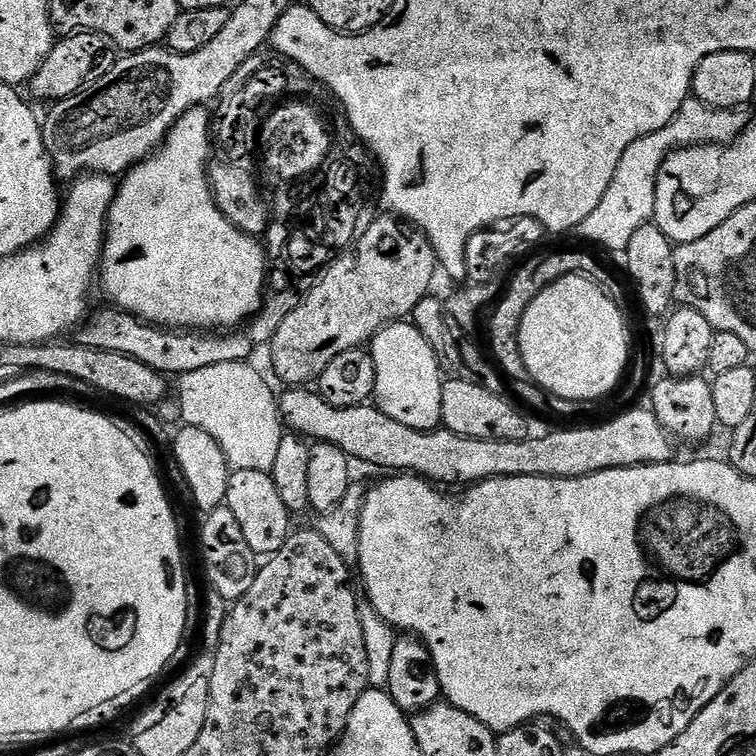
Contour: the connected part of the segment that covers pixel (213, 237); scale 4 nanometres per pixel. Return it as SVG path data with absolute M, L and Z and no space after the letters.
M207 107L191 108L168 132L168 137L160 143L159 148L147 156L146 159L128 169L126 175L119 181L116 197L108 211L108 222L104 233L104 253L100 255L98 269L98 284L104 287L111 303L121 312L130 312L133 316L144 321L145 324L154 324L158 328L173 330L231 330L239 328L249 317L254 316L260 309L266 291L266 277L270 271L269 261L266 259L265 247L255 236L248 236L238 230L222 210L218 210L215 198L208 185L208 157L214 147L214 141L208 137L210 132L210 114Z

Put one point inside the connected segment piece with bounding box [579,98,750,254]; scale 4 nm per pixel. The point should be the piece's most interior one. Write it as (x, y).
(630, 201)

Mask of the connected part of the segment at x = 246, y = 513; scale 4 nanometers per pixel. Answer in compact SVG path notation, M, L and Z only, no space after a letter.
M236 470L228 477L228 489L226 490L226 507L234 519L238 521L238 527L242 529L242 538L246 538L246 546L256 553L257 557L267 558L273 556L286 542L290 534L288 519L290 513L288 507L282 502L278 490L274 487L274 478L271 472L262 470Z

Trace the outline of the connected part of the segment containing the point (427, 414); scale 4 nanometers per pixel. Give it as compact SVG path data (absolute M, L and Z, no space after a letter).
M397 322L385 324L370 341L370 351L374 370L376 371L376 395L374 397L375 407L381 408L388 413L390 418L401 419L405 422L414 422L414 426L423 432L430 432L440 424L440 391L444 385L442 375L440 376L440 360L438 352L432 348L416 329L412 322Z

